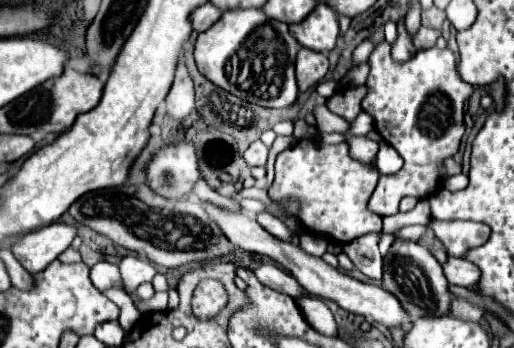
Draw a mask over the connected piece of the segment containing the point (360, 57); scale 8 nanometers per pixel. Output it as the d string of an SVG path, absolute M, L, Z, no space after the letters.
M370 41L360 43L360 45L354 49L354 53L352 53L352 65L358 67L360 63L366 63L368 57L370 57L370 53L372 53L372 49L374 49L374 43L370 43Z

